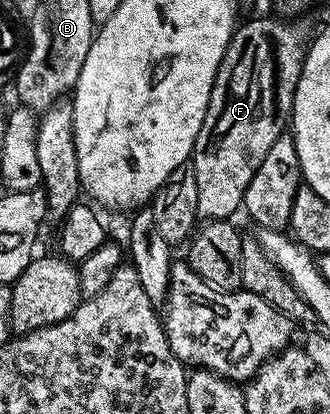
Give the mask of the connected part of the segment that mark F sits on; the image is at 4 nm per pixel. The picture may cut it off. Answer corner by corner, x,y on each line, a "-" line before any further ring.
271,17
268,20
250,20
247,24
239,23
218,67
212,94
208,98
208,110
200,126
200,134
196,134
192,153
199,217
230,220
233,212
243,207
242,199
248,190
248,182
252,182
256,170
260,170
260,162
264,162
264,157
268,155
268,149
285,133
291,119
295,90
308,47
308,35
303,21

